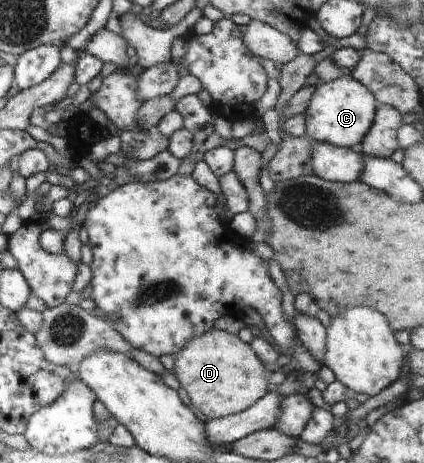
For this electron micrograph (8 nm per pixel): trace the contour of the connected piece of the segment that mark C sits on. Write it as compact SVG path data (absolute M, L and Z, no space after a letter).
M351 75L324 82L318 86L304 111L306 115L306 135L313 141L325 142L334 146L361 152L364 135L371 129L376 114L377 101L367 87L355 81Z

